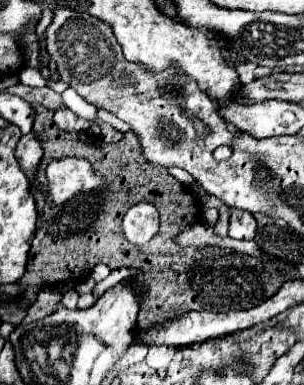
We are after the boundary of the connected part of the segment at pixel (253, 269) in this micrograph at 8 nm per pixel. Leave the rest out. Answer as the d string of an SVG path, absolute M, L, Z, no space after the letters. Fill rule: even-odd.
M34 106L36 108L36 120L34 120L34 132L38 132L38 138L42 140L44 156L42 156L42 166L50 162L50 156L82 156L88 158L94 168L98 170L100 176L106 176L110 184L110 192L106 196L78 196L78 200L70 200L70 204L64 204L64 208L50 208L46 204L46 196L34 196L36 210L38 210L38 222L36 222L36 234L32 240L30 248L30 260L28 260L28 270L26 276L18 282L22 286L28 286L28 292L24 294L26 298L34 298L40 290L40 286L64 286L66 282L80 284L84 278L90 276L94 264L104 262L110 270L120 268L120 266L130 266L130 268L140 268L142 274L132 276L134 280L142 282L148 286L148 294L142 300L142 308L138 314L138 332L146 332L154 326L162 326L168 320L174 320L186 312L198 312L198 310L208 310L208 312L228 312L228 310L244 310L244 308L254 308L262 302L266 302L270 296L278 292L278 288L288 280L282 270L276 274L268 272L264 262L254 258L254 256L244 256L234 250L222 250L222 248L180 248L176 244L176 236L188 226L200 222L200 204L196 202L194 194L188 192L182 182L178 182L174 176L166 172L164 166L160 164L148 164L140 146L140 138L134 132L124 134L124 138L118 144L106 144L102 136L88 134L88 132L64 132L52 122L52 110L44 106ZM138 202L150 202L156 206L160 214L160 230L148 242L146 246L134 246L130 244L124 234L122 234L122 218L132 208L132 204Z

